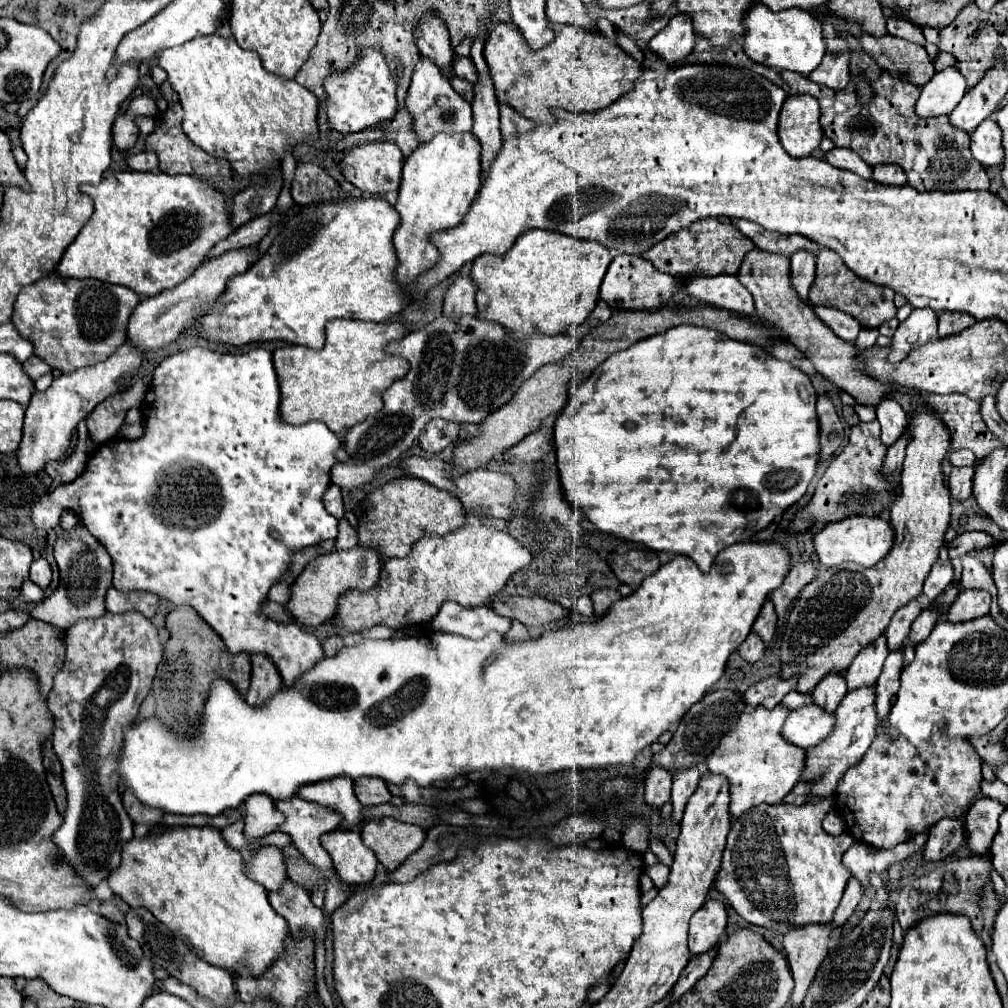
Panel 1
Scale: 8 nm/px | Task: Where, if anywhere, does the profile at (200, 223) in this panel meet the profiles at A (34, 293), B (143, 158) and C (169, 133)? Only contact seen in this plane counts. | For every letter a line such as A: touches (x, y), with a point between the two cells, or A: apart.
A: touches (100, 280)
B: touches (144, 171)
C: touches (185, 174)

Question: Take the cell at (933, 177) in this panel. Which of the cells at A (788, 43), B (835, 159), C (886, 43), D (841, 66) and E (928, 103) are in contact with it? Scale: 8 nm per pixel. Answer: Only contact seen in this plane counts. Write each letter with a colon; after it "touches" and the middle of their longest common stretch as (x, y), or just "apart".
A: touches (801, 75)
B: touches (856, 153)
C: touches (901, 78)
D: touches (827, 86)
E: touches (927, 117)

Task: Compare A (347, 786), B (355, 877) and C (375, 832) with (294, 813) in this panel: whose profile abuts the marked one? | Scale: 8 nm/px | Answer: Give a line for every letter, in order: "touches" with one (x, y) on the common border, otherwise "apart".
A: touches (321, 806)
B: touches (326, 850)
C: apart

